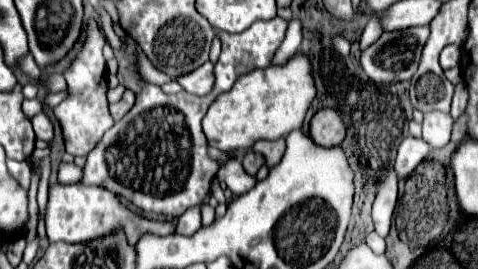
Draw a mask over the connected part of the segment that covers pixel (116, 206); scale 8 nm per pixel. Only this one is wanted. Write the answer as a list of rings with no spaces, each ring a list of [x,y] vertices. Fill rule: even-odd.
[[[81,182],[75,184],[51,184],[49,186],[49,200],[45,208],[45,228],[49,242],[89,242],[93,238],[105,236],[115,232],[117,228],[123,228],[127,234],[129,244],[137,244],[139,236],[145,232],[167,236],[169,232],[175,232],[175,226],[171,222],[153,222],[147,218],[141,218],[133,214],[129,208],[125,208],[119,198],[101,186],[85,186]]]

